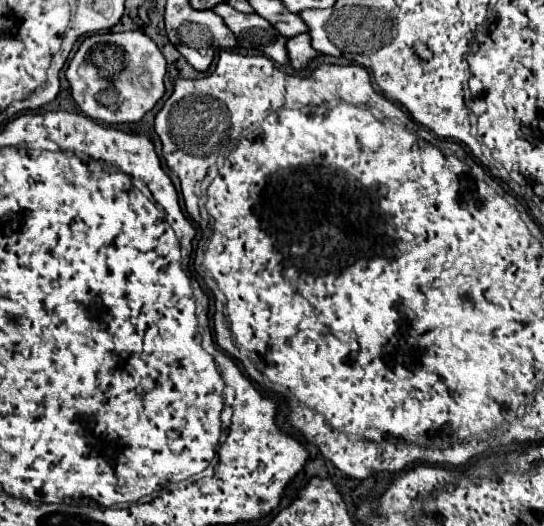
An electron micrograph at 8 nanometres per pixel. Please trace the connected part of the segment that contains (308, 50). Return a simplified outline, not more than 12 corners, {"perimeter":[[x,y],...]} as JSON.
{"perimeter":[[308,34],[286,40],[290,64],[306,68],[308,60],[318,56],[310,46]]}

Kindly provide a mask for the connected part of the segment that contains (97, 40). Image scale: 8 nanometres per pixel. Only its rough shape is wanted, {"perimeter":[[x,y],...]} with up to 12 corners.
{"perimeter":[[142,32],[82,40],[66,78],[104,124],[164,96],[166,60]]}

